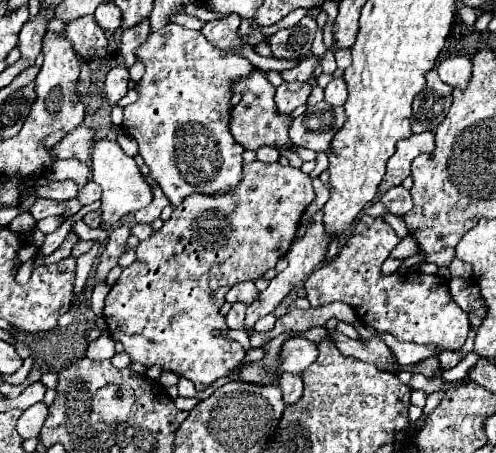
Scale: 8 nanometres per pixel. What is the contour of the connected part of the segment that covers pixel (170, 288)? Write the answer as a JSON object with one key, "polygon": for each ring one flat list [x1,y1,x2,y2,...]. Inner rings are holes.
{"polygon":[[260,160,244,164,244,178,238,190,230,190,230,194,222,194,222,198,202,198,202,194,186,198,158,232,138,244,136,260,124,268,120,280,108,292,104,318,110,336,124,344,124,352,134,362,140,362,146,368,160,366,162,370,188,378,198,392,210,388,218,378,228,376,244,362,246,350,238,342,226,338,230,328,220,314,226,301,226,290,236,282,260,278,268,268,274,268,282,256,286,256,296,238,300,216,314,198,312,180,300,168,282,166,280,162,264,164],[212,330,224,334,214,336]]}

